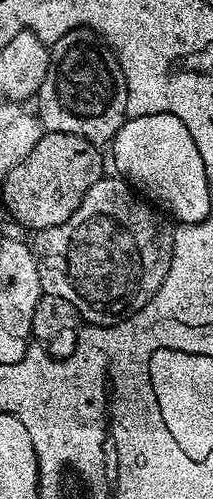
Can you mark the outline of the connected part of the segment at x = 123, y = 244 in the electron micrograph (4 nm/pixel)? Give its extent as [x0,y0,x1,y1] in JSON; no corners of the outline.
[34,175,173,325]

